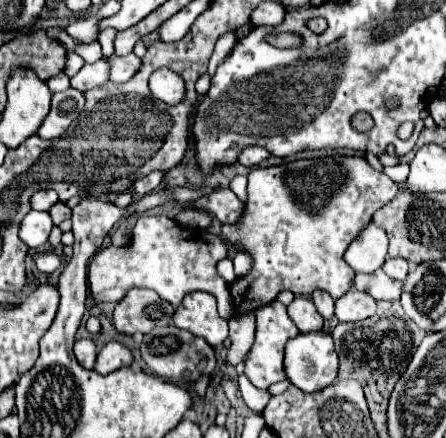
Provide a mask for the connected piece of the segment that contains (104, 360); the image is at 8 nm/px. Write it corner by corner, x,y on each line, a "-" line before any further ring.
109,342
101,348
101,352
97,354
97,362
95,362
95,370
99,374
111,374
119,368
125,368
133,362
133,354
127,346
119,344
119,342

